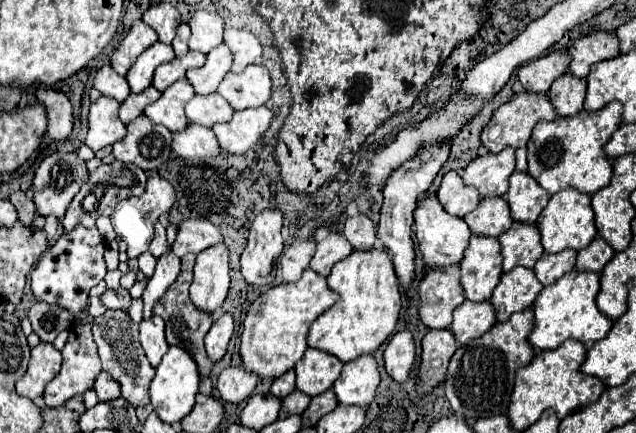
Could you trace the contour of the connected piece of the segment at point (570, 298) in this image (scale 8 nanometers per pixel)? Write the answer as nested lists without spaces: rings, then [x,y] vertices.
[[[577,269],[563,275],[557,283],[547,285],[533,303],[535,329],[529,335],[529,343],[535,349],[555,349],[567,339],[579,339],[585,345],[603,339],[611,331],[613,321],[607,319],[607,315],[603,315],[595,303],[599,287],[599,273]]]

